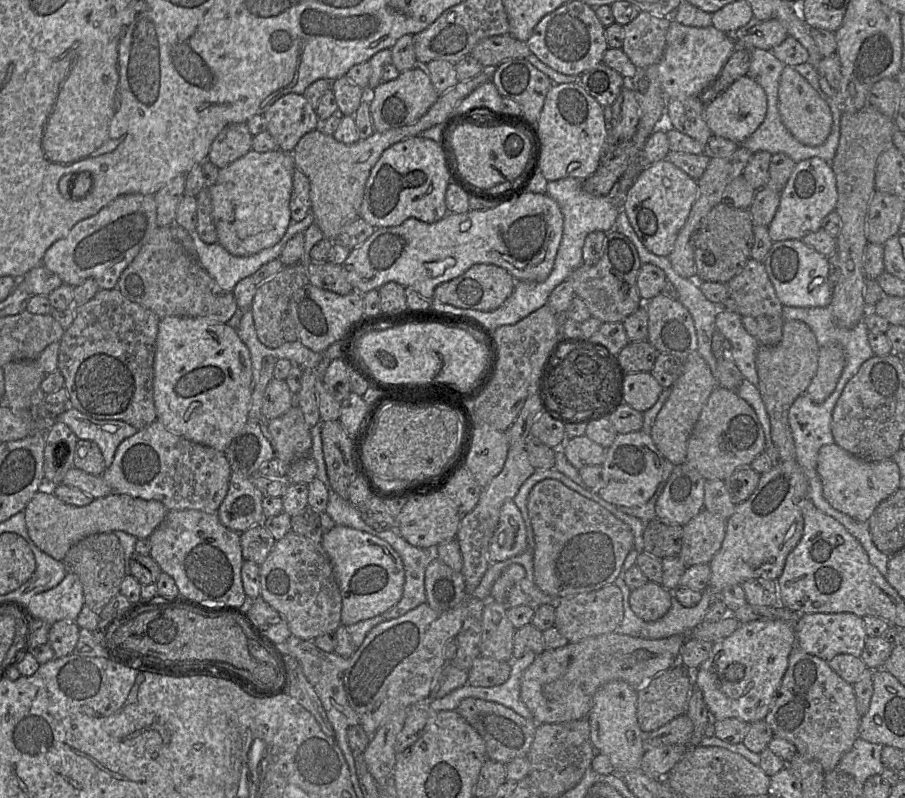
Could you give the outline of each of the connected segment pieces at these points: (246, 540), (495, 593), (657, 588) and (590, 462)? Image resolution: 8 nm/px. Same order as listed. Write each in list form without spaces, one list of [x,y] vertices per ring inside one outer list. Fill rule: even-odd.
[[[262,523],[250,527],[240,533],[243,559],[261,565],[269,555],[275,542],[276,540]]]
[[[519,564],[509,565],[494,583],[490,601],[501,604],[506,610],[526,605],[536,608],[532,598],[520,589],[520,581],[525,577],[525,569]]]
[[[648,581],[630,594],[632,611],[645,622],[654,622],[662,618],[671,604],[672,592],[652,581]]]
[[[585,435],[567,438],[560,449],[577,470],[586,466],[602,465],[606,458],[606,449]]]

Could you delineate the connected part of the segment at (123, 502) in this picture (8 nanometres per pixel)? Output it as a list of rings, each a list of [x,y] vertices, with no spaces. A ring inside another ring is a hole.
[[[38,491],[24,512],[28,535],[33,543],[55,560],[62,561],[74,544],[93,534],[119,530],[137,539],[149,538],[165,518],[168,509],[158,500],[119,493],[94,498],[85,506],[74,506],[64,503],[52,492]]]

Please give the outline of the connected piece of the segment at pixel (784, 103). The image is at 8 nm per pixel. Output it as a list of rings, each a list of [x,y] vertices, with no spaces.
[[[785,66],[778,90],[778,109],[783,124],[802,144],[818,146],[832,129],[832,113],[827,101],[793,67]]]

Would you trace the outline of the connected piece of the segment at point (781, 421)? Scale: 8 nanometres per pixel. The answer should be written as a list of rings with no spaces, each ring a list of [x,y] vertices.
[[[798,320],[785,321],[781,341],[776,346],[759,345],[756,366],[758,385],[755,386],[766,407],[771,423],[771,439],[782,462],[796,460],[794,438],[788,413],[794,401],[806,393],[818,367],[819,345],[811,328]]]

